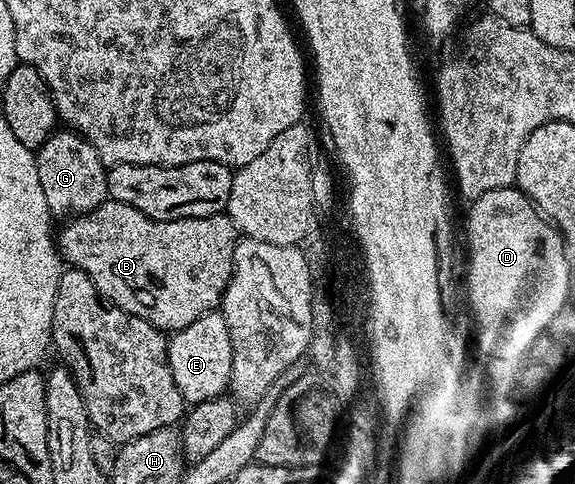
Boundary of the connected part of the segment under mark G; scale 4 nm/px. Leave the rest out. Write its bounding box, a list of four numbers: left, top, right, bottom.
[35,129,108,219]

